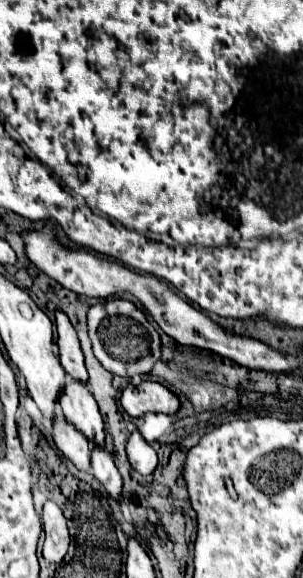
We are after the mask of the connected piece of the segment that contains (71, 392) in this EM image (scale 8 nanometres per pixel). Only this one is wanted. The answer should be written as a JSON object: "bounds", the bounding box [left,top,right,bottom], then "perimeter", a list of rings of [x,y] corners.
{"bounds":[59,383,103,445],"perimeter":[[[67,383],[63,395],[59,397],[59,405],[67,423],[83,433],[91,445],[103,445],[103,419],[89,387],[83,387],[83,383]]]}

